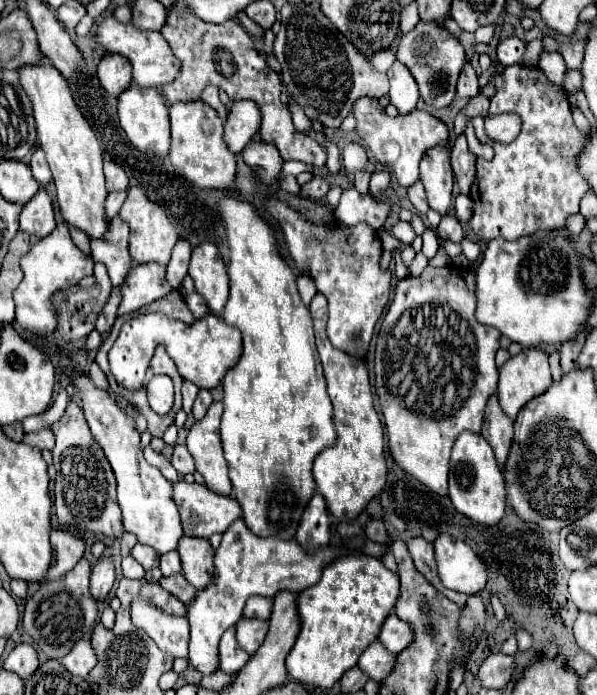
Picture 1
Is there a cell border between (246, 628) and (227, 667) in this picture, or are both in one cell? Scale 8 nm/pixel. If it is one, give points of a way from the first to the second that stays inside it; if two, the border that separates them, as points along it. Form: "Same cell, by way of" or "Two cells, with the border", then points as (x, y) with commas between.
Two cells, with the border (234, 626), (234, 632), (237, 643), (240, 645), (240, 648), (242, 650), (245, 650), (250, 656)

